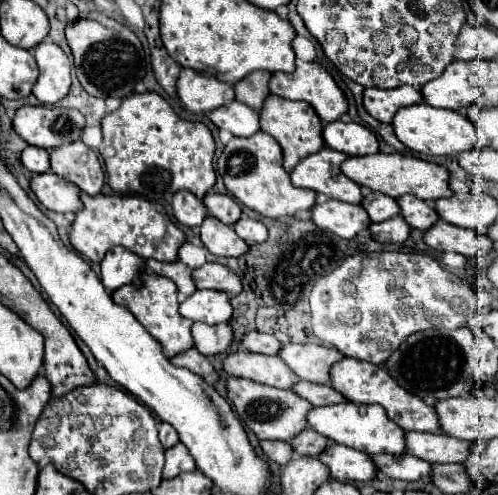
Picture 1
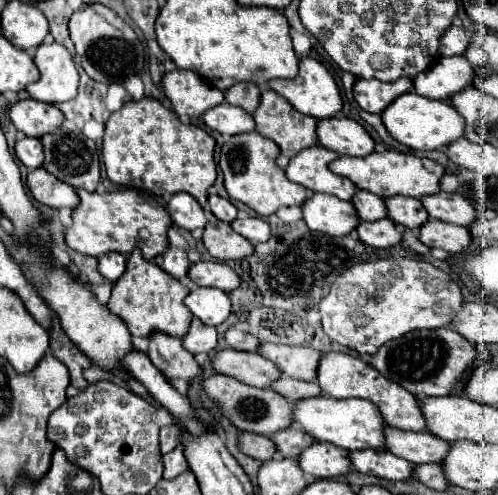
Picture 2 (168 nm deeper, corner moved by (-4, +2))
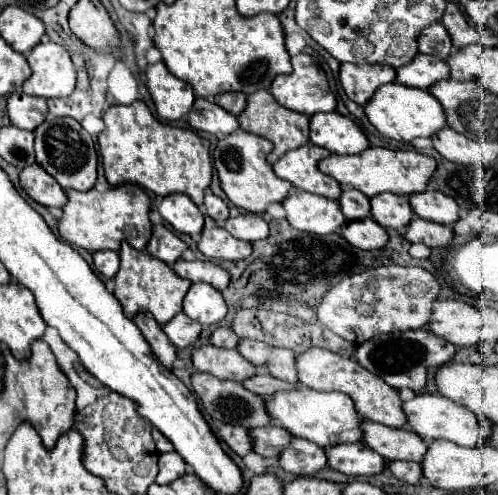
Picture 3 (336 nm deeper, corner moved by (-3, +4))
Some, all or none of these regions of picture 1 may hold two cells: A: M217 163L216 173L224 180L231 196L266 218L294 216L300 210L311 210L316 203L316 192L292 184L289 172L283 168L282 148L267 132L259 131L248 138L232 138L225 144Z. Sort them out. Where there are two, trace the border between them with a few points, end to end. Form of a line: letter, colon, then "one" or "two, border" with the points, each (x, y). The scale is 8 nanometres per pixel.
A: one

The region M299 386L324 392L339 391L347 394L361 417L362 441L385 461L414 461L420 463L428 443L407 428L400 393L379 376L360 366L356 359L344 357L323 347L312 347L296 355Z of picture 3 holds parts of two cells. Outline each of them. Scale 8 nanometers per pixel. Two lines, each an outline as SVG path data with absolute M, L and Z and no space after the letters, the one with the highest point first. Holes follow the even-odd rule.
M312 347L296 355L295 364L299 386L324 392L342 392L351 398L354 409L361 419L371 420L390 428L407 428L400 393L383 379L379 379L379 376L360 366L356 359L341 356L323 347Z
M360 421L362 441L385 461L414 461L420 463L428 443L416 436L408 428L390 428L371 422Z

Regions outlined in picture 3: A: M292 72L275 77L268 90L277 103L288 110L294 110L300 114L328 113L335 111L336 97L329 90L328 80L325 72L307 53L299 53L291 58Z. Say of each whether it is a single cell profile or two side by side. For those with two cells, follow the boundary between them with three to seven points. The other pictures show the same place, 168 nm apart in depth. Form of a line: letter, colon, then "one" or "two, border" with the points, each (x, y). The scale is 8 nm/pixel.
A: one

